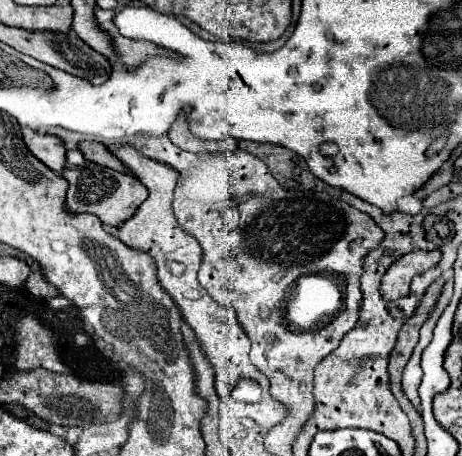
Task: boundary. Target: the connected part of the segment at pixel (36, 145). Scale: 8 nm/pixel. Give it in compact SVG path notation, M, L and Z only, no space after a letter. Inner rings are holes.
M22 129L22 137L30 153L40 159L48 169L60 173L66 167L66 149L58 137L42 135L32 129Z

